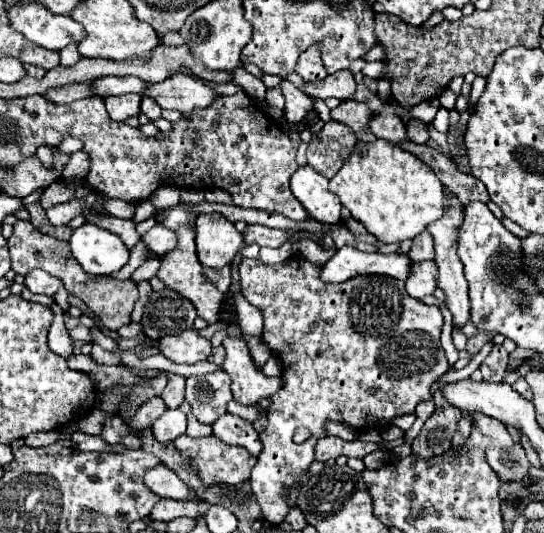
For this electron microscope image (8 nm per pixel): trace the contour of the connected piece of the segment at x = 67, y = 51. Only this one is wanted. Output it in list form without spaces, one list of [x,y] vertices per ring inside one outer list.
[[[71,44],[59,52],[59,58],[61,58],[59,66],[71,66],[71,64],[75,64],[75,60],[81,60],[81,54],[79,54],[77,46]]]

